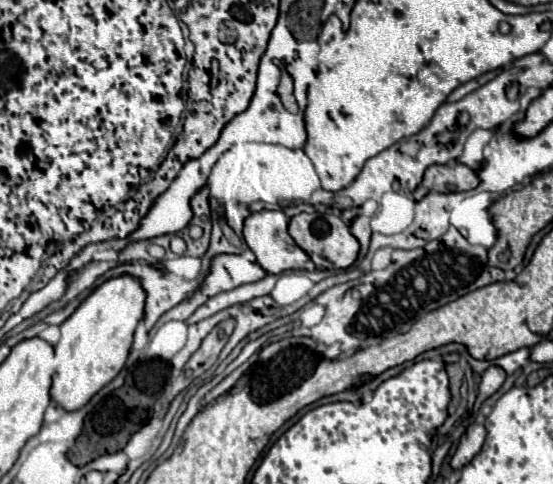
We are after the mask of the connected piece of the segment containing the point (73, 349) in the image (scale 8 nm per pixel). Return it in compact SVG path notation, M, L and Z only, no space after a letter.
M133 275L111 277L101 283L77 309L61 323L61 339L55 345L55 375L51 397L67 411L81 409L99 389L117 377L127 361L133 333L143 317L147 293Z

